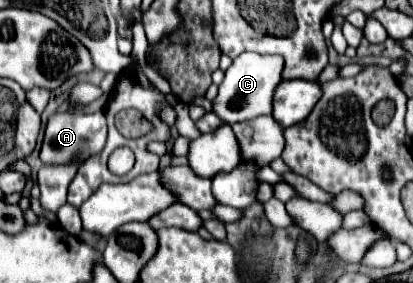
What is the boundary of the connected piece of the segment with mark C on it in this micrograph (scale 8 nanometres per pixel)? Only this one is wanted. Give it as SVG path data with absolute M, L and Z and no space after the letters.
M241 53L233 65L225 71L225 79L219 85L219 93L213 99L213 113L221 117L223 123L241 123L255 119L259 115L271 115L273 91L281 83L283 57L281 55L259 55L259 53Z

